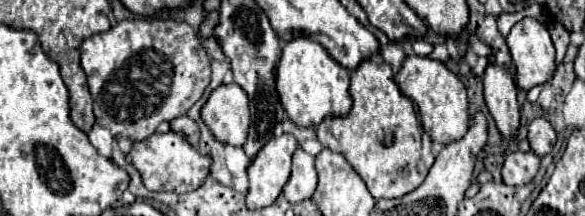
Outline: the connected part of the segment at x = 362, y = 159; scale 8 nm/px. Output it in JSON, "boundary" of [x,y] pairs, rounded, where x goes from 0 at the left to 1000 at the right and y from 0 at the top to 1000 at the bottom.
{"boundary":[[[621,282],[607,329],[600,329],[600,449],[603,505],[593,542],[562,542],[549,579],[542,579],[538,616],[545,634],[545,662],[573,708],[583,708],[627,847],[627,875],[641,921],[675,921],[713,875],[726,838],[730,792],[744,745],[744,718],[737,708],[740,662],[713,551],[706,468],[682,421],[668,310],[655,282]]]}

